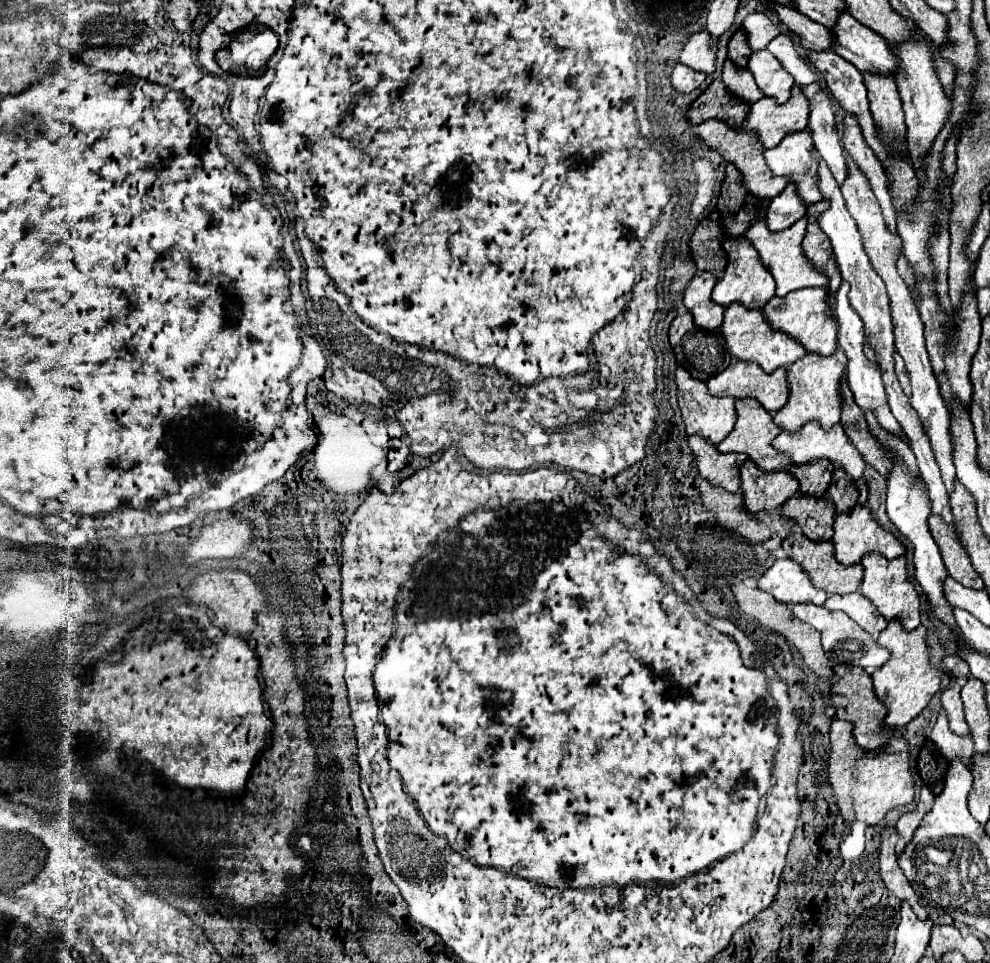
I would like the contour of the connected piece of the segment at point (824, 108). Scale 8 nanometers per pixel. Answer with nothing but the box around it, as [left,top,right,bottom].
[803,82,847,184]

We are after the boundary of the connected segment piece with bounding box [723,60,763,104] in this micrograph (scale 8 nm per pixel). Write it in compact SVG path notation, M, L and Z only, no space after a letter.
M725 60L725 64L723 64L723 84L725 84L727 92L731 92L741 102L753 104L759 98L763 98L763 94L759 92L759 88L757 88L753 76L749 74L749 70L737 68L729 60Z

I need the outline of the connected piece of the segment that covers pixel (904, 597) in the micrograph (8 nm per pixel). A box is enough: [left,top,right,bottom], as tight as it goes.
[861,552,919,630]

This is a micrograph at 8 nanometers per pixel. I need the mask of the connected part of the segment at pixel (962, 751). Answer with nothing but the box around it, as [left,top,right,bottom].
[929,710,973,764]

